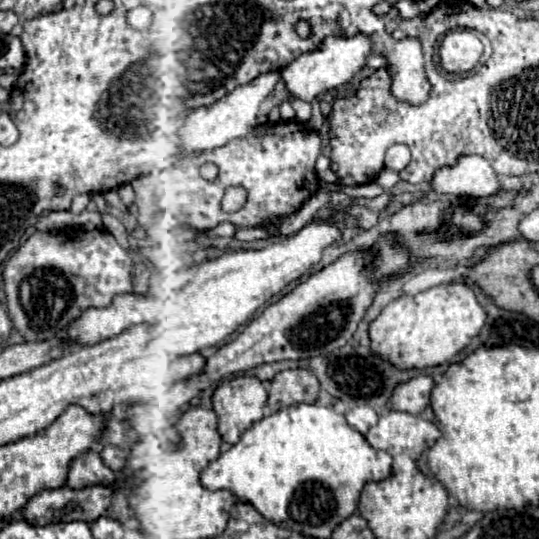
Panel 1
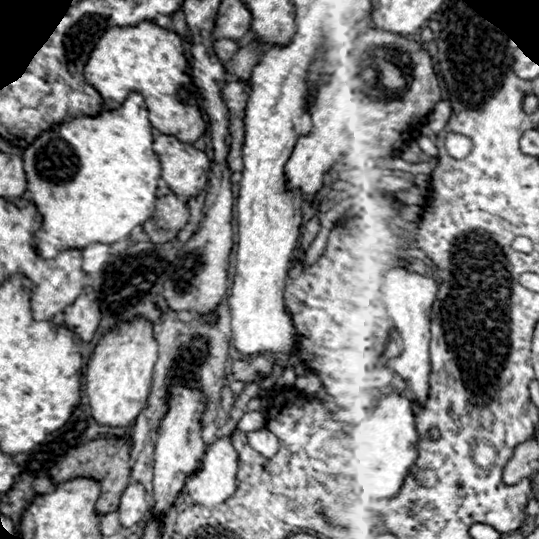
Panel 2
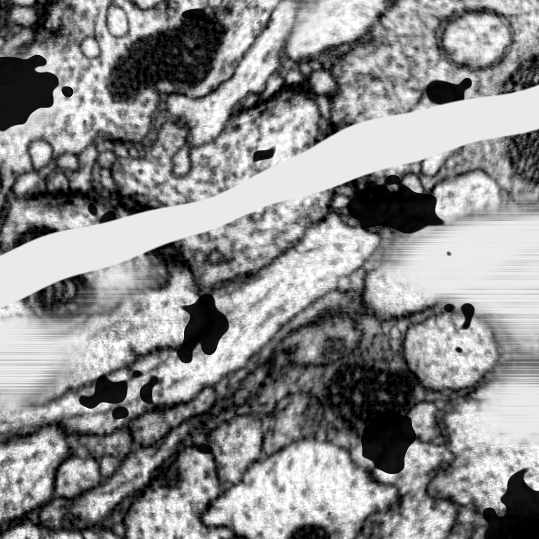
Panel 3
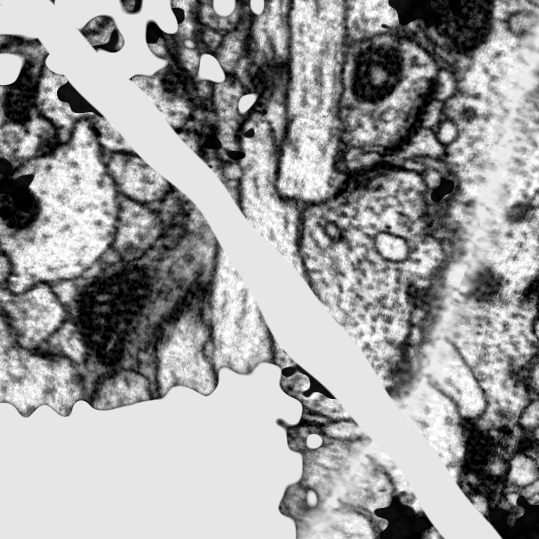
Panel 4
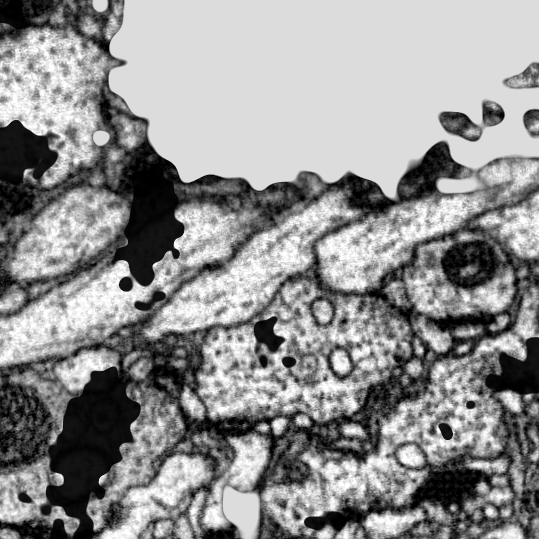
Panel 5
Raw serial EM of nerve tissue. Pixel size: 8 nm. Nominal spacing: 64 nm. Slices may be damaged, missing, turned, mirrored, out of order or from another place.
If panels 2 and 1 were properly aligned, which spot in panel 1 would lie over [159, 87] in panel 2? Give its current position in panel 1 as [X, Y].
[180, 468]

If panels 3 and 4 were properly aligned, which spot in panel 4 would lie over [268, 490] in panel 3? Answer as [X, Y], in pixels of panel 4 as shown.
[85, 196]

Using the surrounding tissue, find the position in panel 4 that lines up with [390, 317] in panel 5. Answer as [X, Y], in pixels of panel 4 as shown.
[375, 176]

